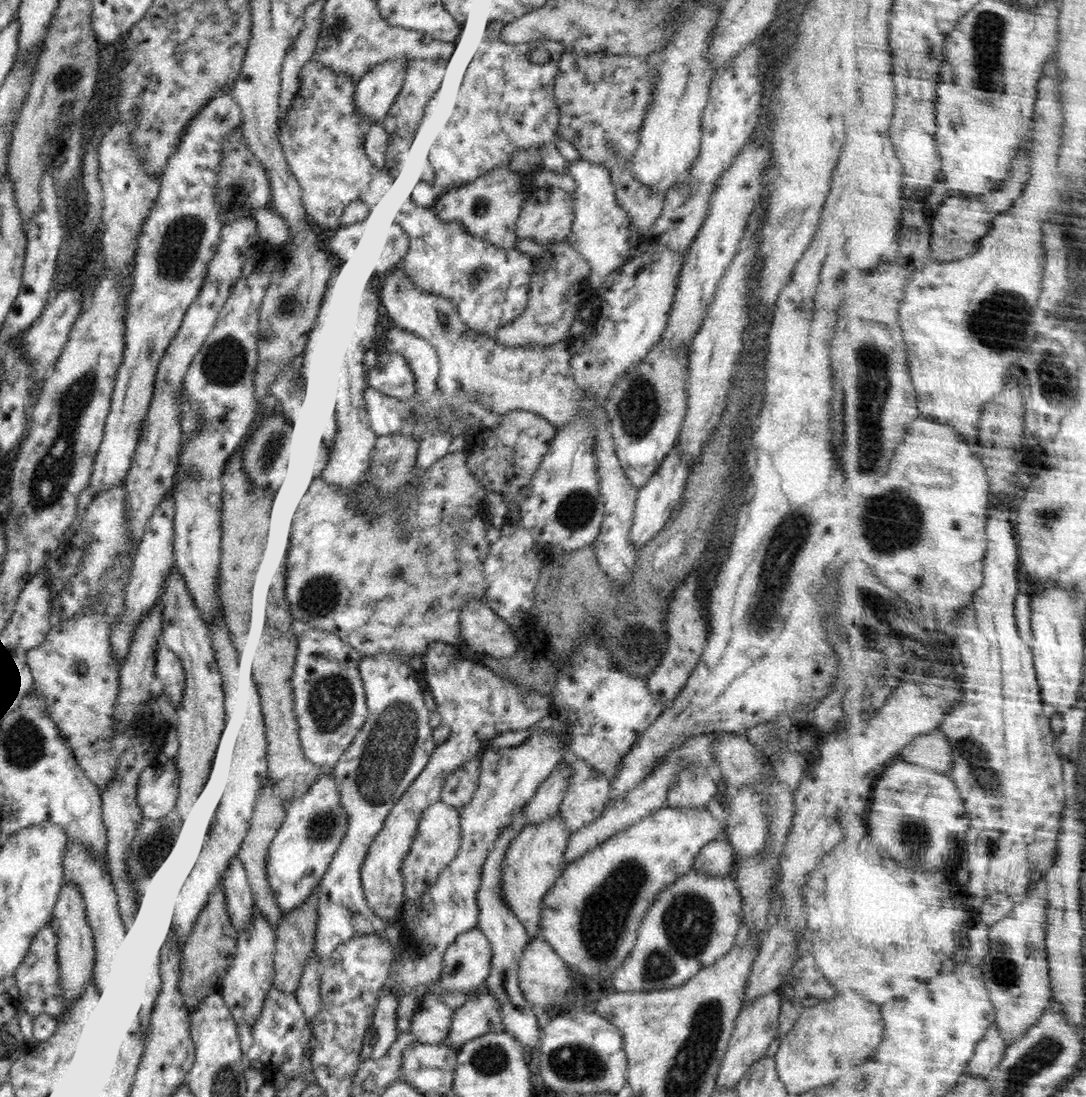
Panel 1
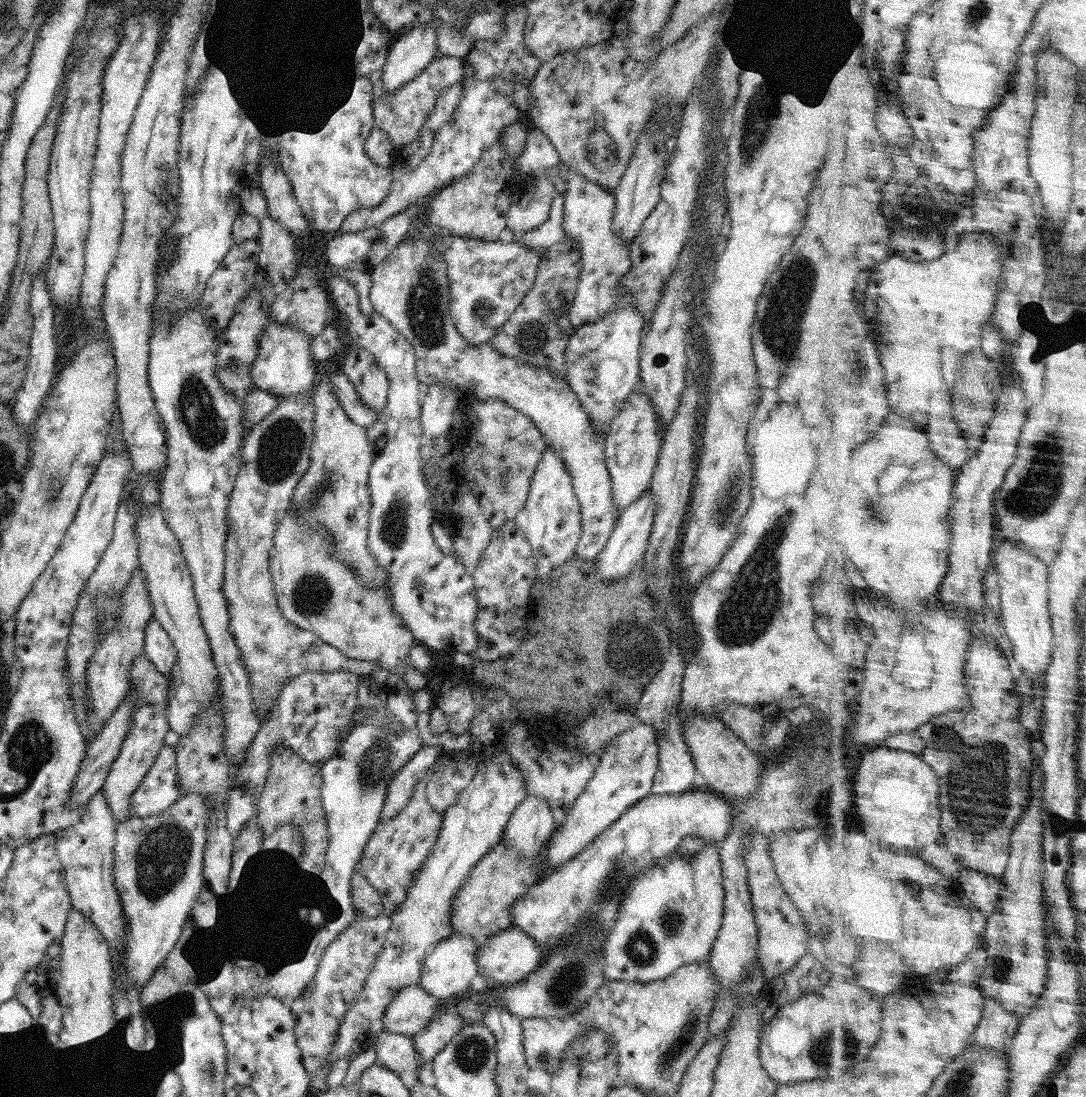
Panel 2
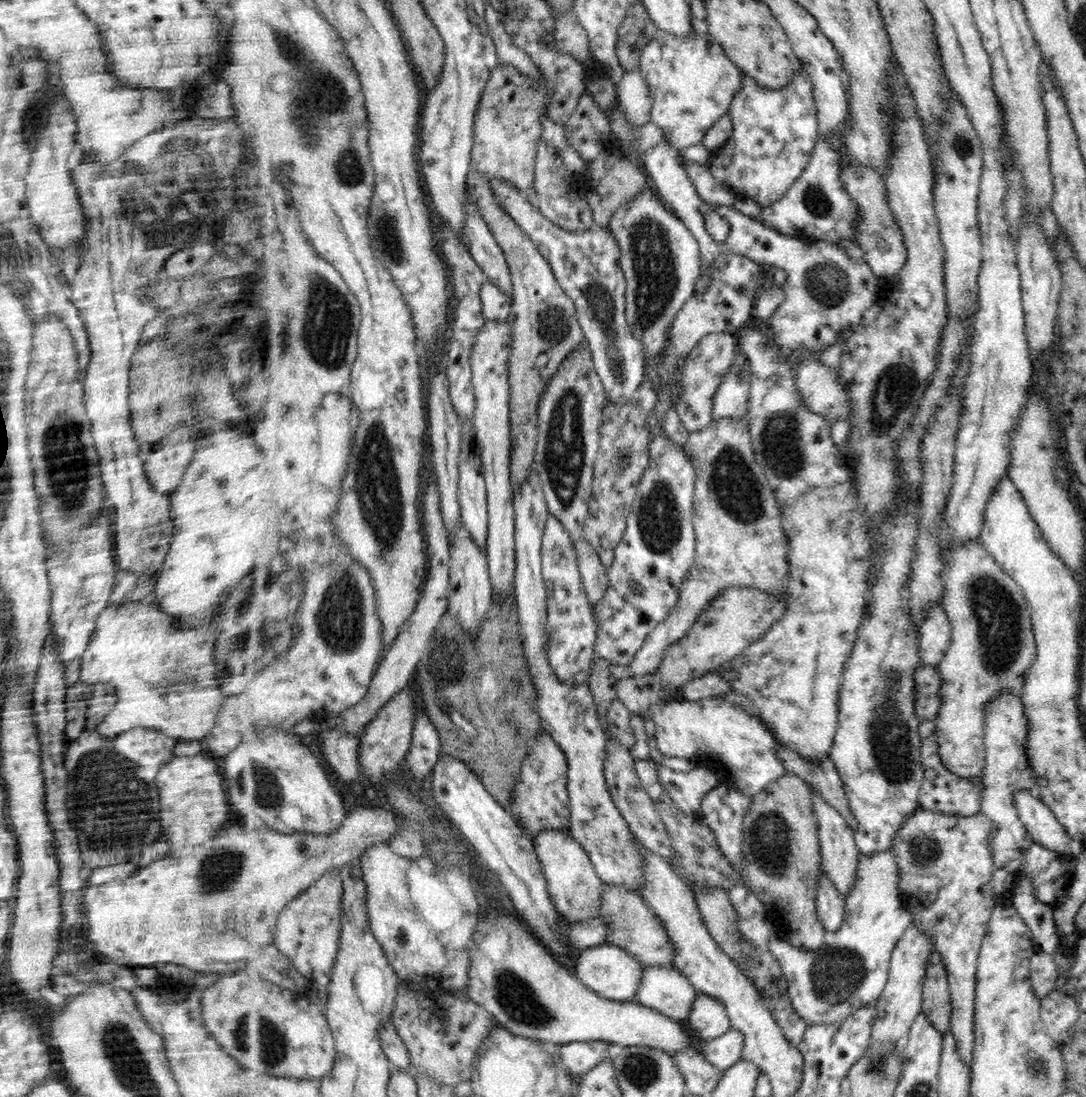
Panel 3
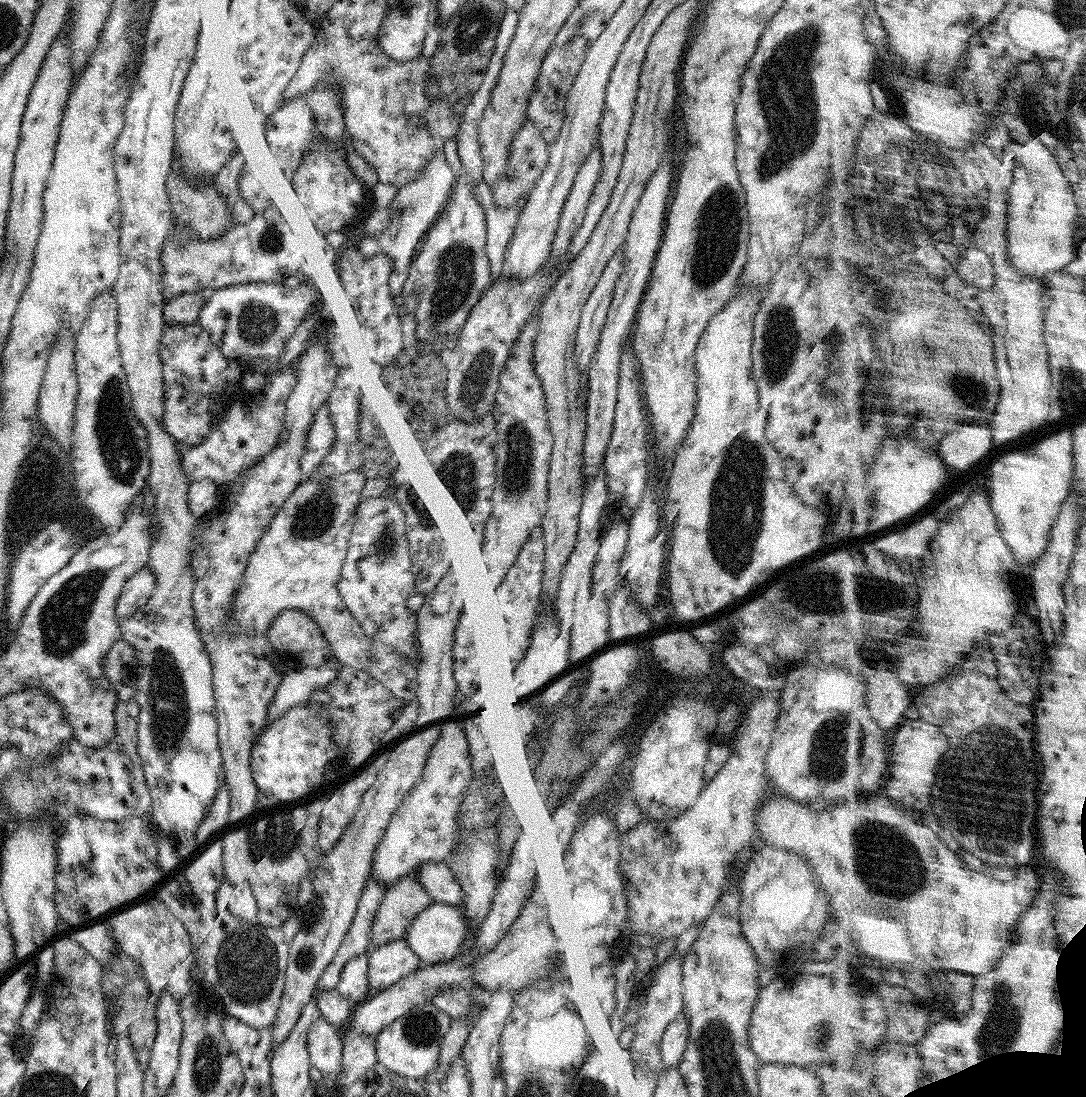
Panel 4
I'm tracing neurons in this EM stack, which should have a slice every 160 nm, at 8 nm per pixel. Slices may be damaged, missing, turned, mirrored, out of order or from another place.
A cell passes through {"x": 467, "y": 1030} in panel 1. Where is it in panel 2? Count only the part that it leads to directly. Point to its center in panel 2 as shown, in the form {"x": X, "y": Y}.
{"x": 441, "y": 1031}

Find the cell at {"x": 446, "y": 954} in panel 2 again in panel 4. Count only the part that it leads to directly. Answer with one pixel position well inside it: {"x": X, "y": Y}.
{"x": 386, "y": 965}

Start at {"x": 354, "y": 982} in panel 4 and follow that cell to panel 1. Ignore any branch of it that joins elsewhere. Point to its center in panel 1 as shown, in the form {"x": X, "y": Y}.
{"x": 432, "y": 1020}

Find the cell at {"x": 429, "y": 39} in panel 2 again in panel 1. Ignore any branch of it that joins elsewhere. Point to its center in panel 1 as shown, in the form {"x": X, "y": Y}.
{"x": 376, "y": 93}

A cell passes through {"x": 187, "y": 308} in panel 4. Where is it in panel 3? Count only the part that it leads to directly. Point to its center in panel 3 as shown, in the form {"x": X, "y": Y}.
{"x": 878, "y": 234}

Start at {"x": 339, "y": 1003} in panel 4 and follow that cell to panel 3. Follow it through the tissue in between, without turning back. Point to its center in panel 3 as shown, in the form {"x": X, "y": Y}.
{"x": 725, "y": 1051}

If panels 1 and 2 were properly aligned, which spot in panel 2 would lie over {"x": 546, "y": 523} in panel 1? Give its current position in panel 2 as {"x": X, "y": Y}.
{"x": 540, "y": 521}

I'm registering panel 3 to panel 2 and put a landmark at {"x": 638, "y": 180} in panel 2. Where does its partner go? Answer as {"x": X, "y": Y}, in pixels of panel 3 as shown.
{"x": 461, "y": 181}

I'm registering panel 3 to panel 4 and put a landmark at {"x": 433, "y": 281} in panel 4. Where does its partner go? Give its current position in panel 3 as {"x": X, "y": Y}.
{"x": 664, "y": 245}

